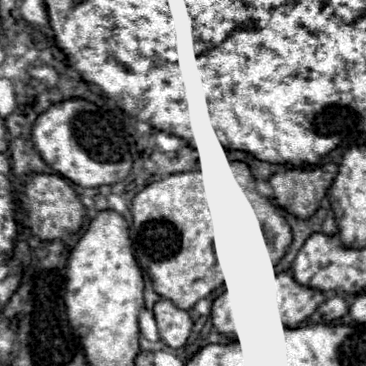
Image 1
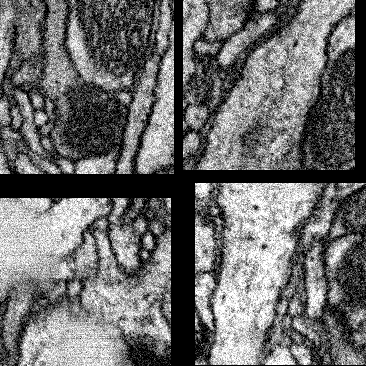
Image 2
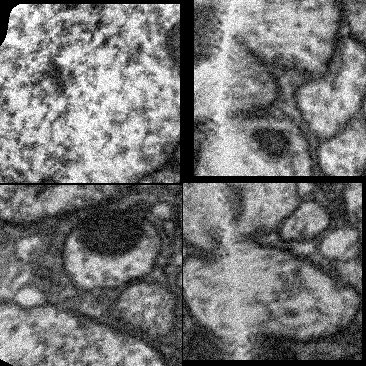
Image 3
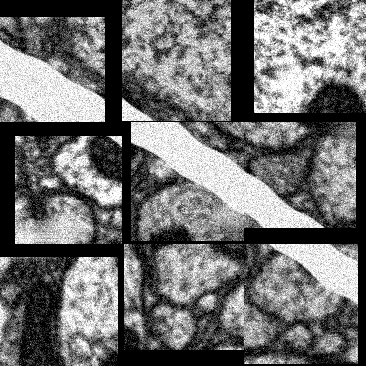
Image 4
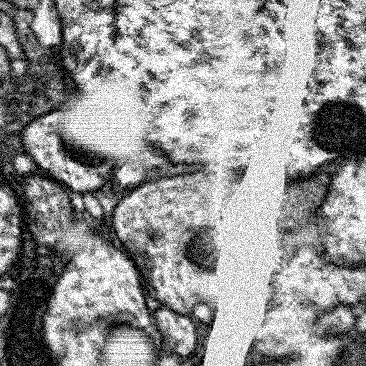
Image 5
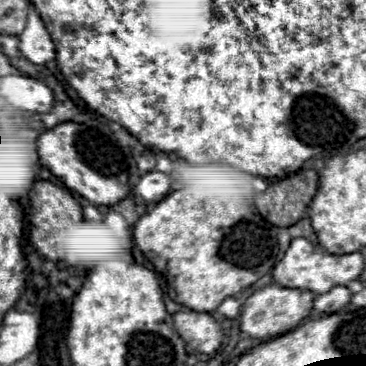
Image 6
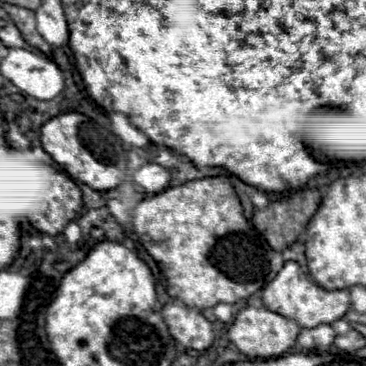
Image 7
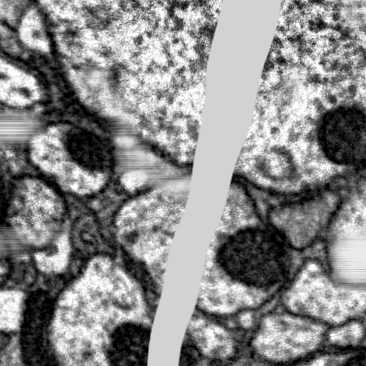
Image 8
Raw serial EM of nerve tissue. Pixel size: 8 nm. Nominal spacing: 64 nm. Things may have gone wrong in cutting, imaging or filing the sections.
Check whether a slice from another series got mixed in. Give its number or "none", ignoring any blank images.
2

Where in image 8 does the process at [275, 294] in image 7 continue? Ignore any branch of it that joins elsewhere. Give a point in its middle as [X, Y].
[317, 293]

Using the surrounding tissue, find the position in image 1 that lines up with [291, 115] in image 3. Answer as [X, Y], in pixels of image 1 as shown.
[295, 241]

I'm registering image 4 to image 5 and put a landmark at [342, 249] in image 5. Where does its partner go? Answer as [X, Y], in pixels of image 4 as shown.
[339, 217]

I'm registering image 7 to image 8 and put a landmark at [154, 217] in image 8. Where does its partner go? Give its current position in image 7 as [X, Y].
[174, 221]

